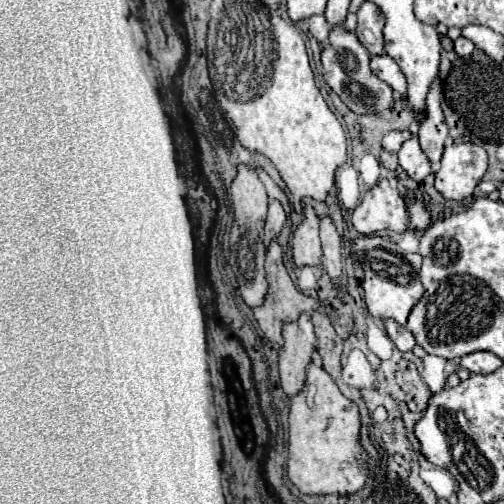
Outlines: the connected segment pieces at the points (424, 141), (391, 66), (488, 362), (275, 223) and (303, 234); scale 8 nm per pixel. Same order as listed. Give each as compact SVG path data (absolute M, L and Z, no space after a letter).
M436 78L430 86L428 98L426 98L426 108L428 108L428 116L424 120L424 124L420 126L418 138L420 138L420 148L424 150L424 154L428 156L428 160L432 162L432 170L438 170L440 166L440 158L442 158L442 150L444 150L444 140L448 136L448 126L440 108L440 78Z
M382 54L382 56L372 56L370 66L372 66L374 74L376 74L380 80L384 80L386 84L390 84L392 90L394 90L400 98L406 98L406 78L404 78L404 74L400 72L398 64L396 64L390 56L386 56L386 54Z
M472 352L462 358L460 366L476 374L490 374L502 366L502 360L492 352Z
M272 200L270 202L270 210L268 210L268 218L266 218L266 234L264 234L264 244L266 248L270 246L272 240L278 238L282 226L286 224L286 214L284 214L284 208L280 202Z
M304 206L304 220L294 232L292 258L296 266L318 266L322 260L320 236L318 236L318 216L312 206Z

